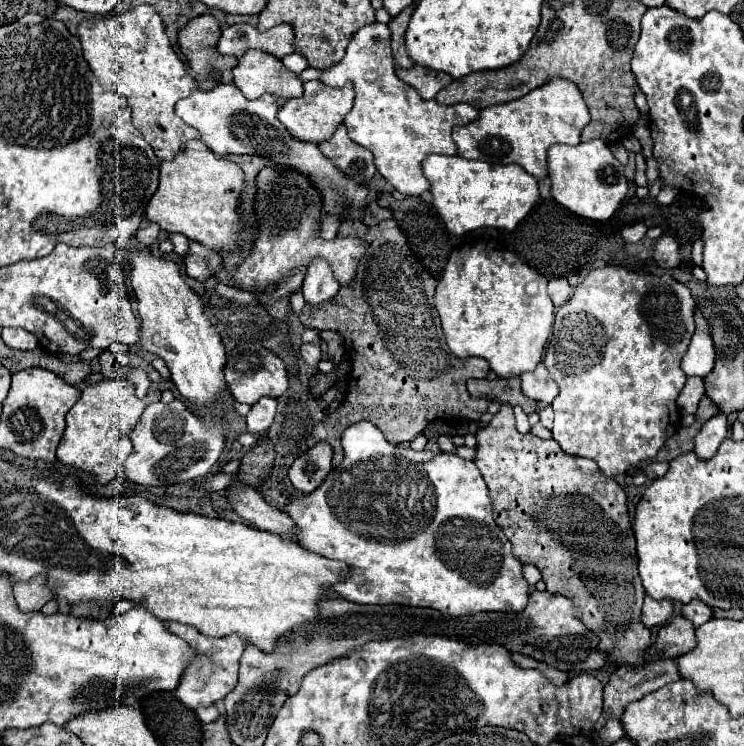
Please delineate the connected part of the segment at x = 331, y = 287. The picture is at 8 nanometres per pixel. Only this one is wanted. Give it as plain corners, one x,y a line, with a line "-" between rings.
314,259
314,263
310,265
310,271
304,277
304,285
302,285
302,295
306,299
306,305
322,305
330,301
338,289
340,285
334,283
328,263

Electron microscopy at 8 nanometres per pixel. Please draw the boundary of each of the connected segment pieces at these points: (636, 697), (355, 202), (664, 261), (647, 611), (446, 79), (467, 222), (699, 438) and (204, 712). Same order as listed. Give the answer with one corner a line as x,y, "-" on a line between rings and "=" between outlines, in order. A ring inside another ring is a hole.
656,659
642,669
620,667
604,687
604,717
620,719
626,705
640,701
648,693
664,687
670,681
678,681
680,673
675,659
=
218,85
212,91
194,89
186,99
176,103
176,115
200,133
200,141
214,151
214,155
264,155
278,165
294,167
304,175
310,175
316,189
322,193
324,211
328,215
348,215
352,209
362,209
366,203
366,185
358,185
344,177
312,143
302,143
294,139
276,119
278,103
272,95
262,95
260,99
246,99
242,91
234,85
=
664,235
656,241
654,251
652,251
652,259
658,267
662,269
672,269
680,265
680,255
678,255
678,243
676,239
=
646,595
644,607
642,607
642,623
648,629
666,623
670,619
670,615
672,615
672,603
670,601
656,601
656,599
650,599
650,595
=
426,67
396,69
396,75
398,75
398,79
402,79
410,87
414,87
422,99
434,99
436,93
442,87
448,87
452,83
452,77
450,75
446,75
442,71
426,69
=
428,155
422,161
422,173
430,181
434,207
452,235
464,235
486,227
512,231
540,197
538,181
520,165
490,165
486,161
468,161
458,155
=
718,413
712,419
708,419
702,425
702,429
694,435
694,451
696,451
696,455
702,457
702,459
710,459
726,437
728,437
726,415
=
210,705
210,707
196,707
196,715
198,715
198,719
200,719
202,723
208,723
208,721
216,719
220,713
218,713
216,705

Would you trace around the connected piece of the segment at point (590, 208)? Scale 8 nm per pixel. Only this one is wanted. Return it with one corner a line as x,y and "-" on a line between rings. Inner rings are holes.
592,139
578,145
550,147
548,177
552,181
552,197
562,207
594,221
610,219
628,191
628,179
624,175
624,167
610,153
608,145
602,143
600,139

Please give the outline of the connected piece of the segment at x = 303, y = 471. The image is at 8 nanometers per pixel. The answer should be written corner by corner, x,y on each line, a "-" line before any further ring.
318,443
308,453
301,455
288,470
288,477
294,487
302,493
312,493
332,471
334,449
328,443

